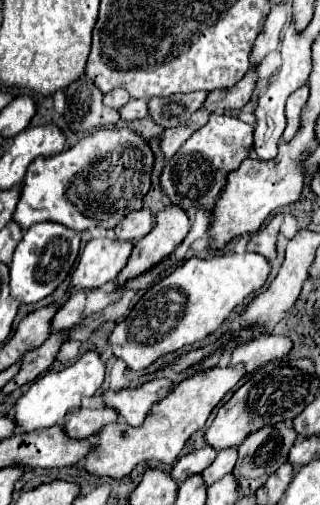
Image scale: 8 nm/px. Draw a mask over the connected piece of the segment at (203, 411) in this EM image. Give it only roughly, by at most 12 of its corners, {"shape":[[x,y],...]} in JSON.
{"shape":[[243,365],[185,377],[143,425],[119,421],[93,437],[79,465],[127,477],[139,463],[171,465]]}

